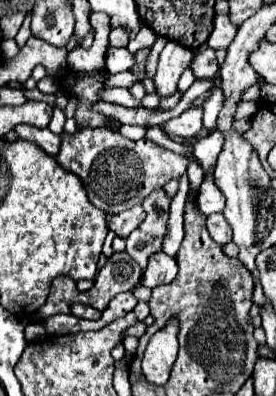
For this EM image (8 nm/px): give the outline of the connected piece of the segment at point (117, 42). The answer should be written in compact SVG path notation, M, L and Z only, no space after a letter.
M125 27L112 29L109 34L109 46L126 48L129 42L128 30Z

